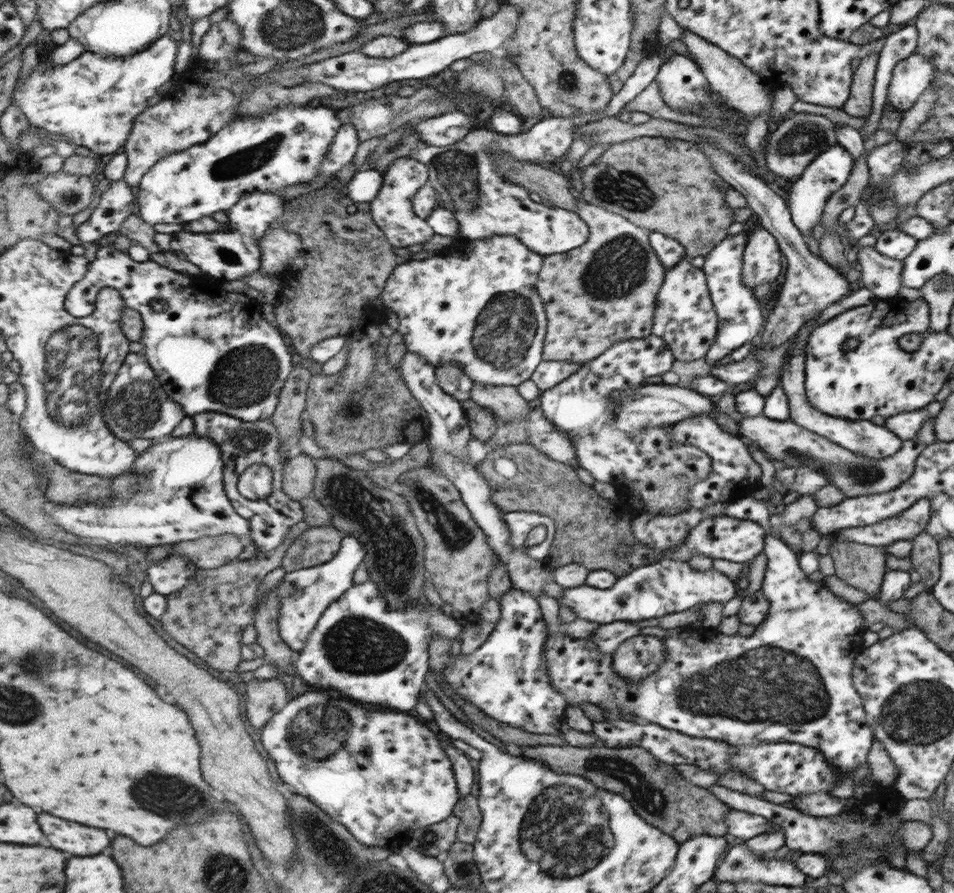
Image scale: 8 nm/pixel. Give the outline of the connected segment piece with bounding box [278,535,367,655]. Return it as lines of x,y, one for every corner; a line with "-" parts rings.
345,535
344,546
334,560
330,560
322,566
290,572
280,583
278,590
283,605
280,632
284,641
294,650
296,655
302,653
309,646
312,632
315,632
332,604
338,602
356,586
354,574
358,572
366,554
367,550
360,538

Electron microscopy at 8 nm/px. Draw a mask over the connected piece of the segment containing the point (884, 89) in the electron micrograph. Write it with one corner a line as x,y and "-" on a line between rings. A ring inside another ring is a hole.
912,24
901,26
897,32
885,37
885,42
879,52
873,94
873,112
868,116
868,125
858,130
865,142
870,134
878,130
878,122
887,105
889,82
892,80
896,63
908,58
918,45
918,31

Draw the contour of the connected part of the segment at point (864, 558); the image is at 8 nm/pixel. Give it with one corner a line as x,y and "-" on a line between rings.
834,531
829,535
831,544
827,558
834,561
835,575
846,584
864,591
868,598
882,590
887,575
886,554
883,547
858,544
839,537

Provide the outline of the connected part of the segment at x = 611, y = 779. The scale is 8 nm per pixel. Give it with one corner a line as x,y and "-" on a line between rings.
525,746
522,756
548,765
556,773
574,773
586,777
596,787
620,793
633,803
635,811
648,824
672,835
681,845
700,835
725,836
728,826
725,820
730,806
725,805
710,789
686,781
674,765
660,762
642,747
580,748
564,746

